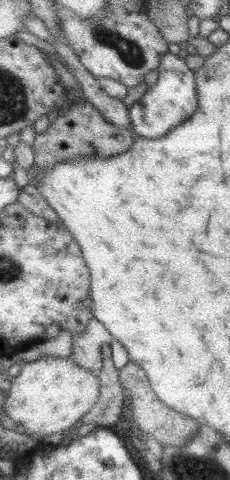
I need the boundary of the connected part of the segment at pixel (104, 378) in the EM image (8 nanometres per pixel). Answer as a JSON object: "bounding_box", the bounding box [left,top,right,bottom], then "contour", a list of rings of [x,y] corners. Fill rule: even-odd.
{"bounding_box":[68,343,124,429],"contour":[[[107,343],[100,346],[101,368],[97,373],[100,387],[98,398],[94,405],[87,411],[78,422],[74,422],[68,429],[80,427],[78,423],[98,423],[98,425],[112,425],[118,421],[120,409],[122,409],[122,391],[124,391],[119,380],[119,372],[112,365],[110,357],[110,346]]]}

